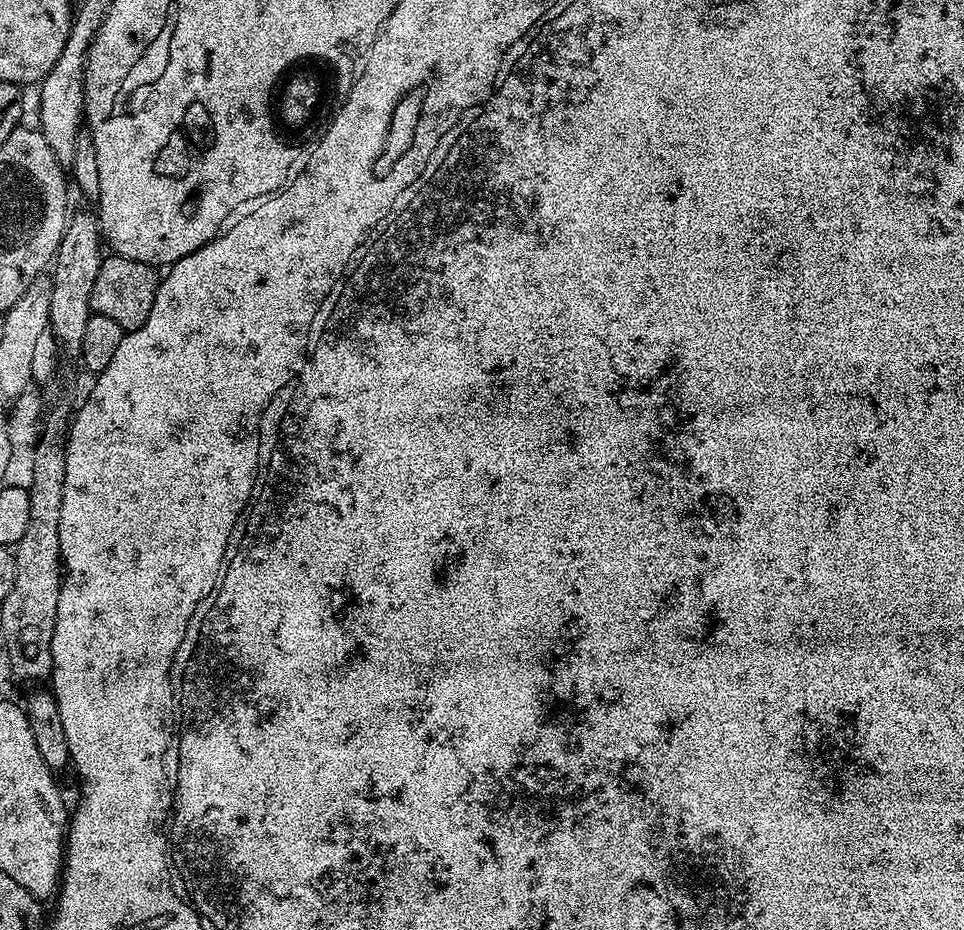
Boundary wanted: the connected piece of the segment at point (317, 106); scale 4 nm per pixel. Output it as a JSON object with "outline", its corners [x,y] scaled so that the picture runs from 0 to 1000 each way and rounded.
{"outline":[[[330,58],[311,60],[309,67],[300,71],[297,77],[286,77],[282,95],[278,95],[278,130],[286,134],[286,143],[295,159],[303,159],[303,163],[312,169],[316,167],[316,156],[309,153],[307,142],[313,141],[323,131],[327,120],[348,122],[355,103],[349,94],[361,85],[358,77],[353,77],[353,69],[349,69],[344,60]]]}

